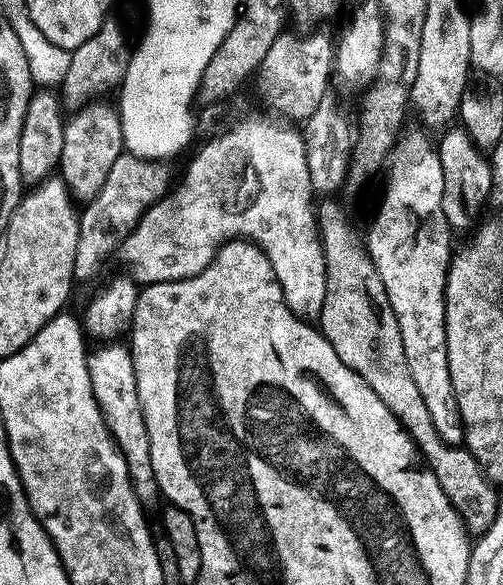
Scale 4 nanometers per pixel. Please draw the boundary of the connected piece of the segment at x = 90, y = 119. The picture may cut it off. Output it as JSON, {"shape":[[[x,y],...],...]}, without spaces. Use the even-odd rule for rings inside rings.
{"shape":[[[100,101],[83,103],[67,118],[64,129],[60,175],[71,189],[71,194],[80,201],[95,199],[100,193],[108,177],[108,169],[112,169],[116,157],[123,155],[128,143],[123,116],[122,119],[118,116],[118,111],[112,104],[98,102]]]}

